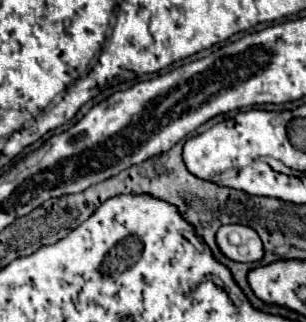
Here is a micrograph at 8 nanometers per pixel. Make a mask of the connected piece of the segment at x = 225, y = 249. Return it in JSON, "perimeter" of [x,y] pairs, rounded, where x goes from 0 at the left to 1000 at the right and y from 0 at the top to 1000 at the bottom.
{"perimeter":[[[742,696],[709,720],[722,783],[768,814],[846,814],[866,789],[846,727],[814,702]]]}

